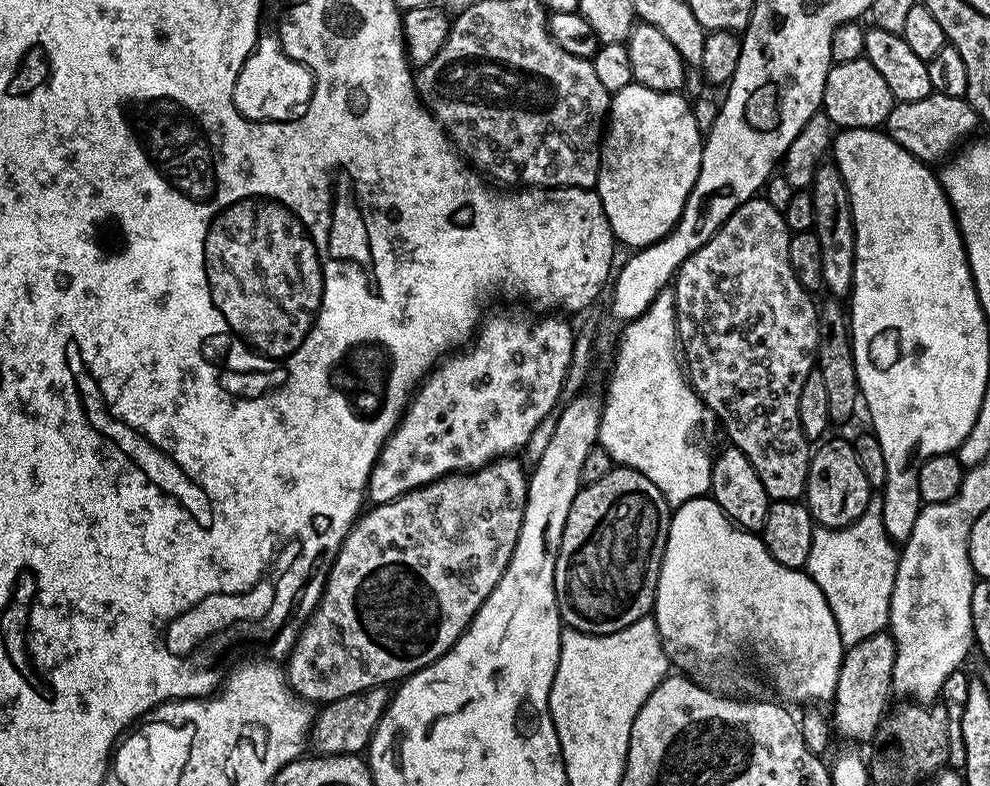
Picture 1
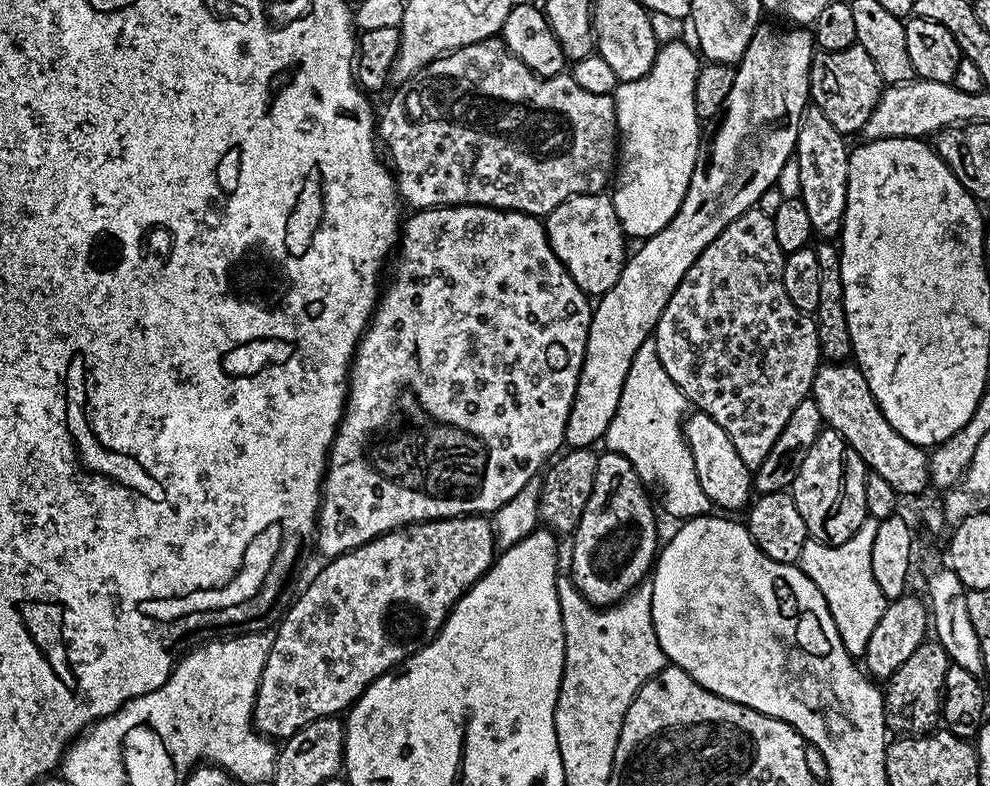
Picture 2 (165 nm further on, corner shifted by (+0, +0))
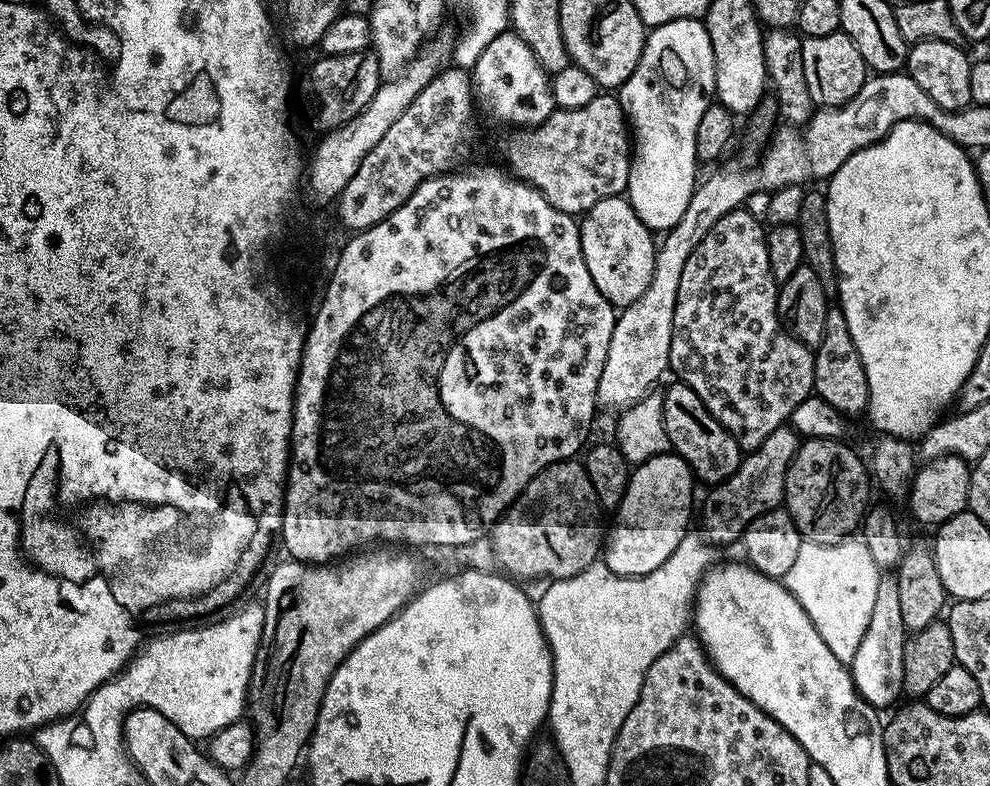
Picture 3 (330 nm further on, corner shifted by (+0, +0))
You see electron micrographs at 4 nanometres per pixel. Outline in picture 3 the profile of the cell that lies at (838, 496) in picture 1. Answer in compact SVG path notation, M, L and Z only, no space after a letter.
M805 439L799 450L794 454L790 462L790 470L786 474L786 486L784 487L784 504L788 513L794 518L801 537L813 544L836 544L840 540L849 539L852 532L861 527L868 501L868 480L870 484L870 472L860 461L860 456L844 444L843 439Z

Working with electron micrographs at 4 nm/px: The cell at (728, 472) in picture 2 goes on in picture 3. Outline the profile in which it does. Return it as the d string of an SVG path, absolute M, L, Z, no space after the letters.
M672 382L668 389L663 389L664 429L668 435L671 451L680 456L692 470L693 477L707 486L721 484L734 470L738 470L742 459L740 443L720 425L718 418L706 410L702 398L690 390L690 386Z

